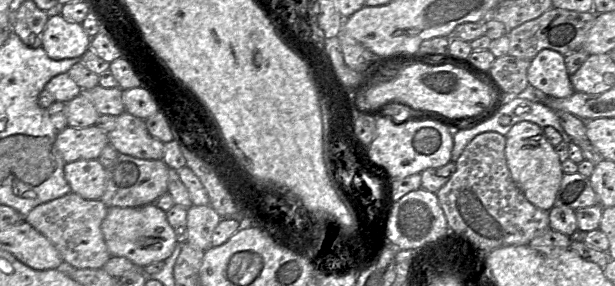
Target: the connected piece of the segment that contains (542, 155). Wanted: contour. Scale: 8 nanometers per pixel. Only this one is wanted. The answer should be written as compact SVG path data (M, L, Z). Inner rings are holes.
M528 121L515 124L505 138L505 157L512 180L530 203L537 208L549 211L554 206L564 175L554 146L545 136L543 128Z

